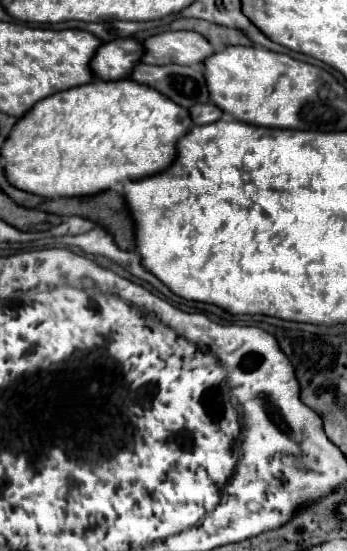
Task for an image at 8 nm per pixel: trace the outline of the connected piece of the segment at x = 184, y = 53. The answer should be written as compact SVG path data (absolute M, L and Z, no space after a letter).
M161 32L143 40L147 54L143 54L145 64L199 64L213 48L197 32Z

